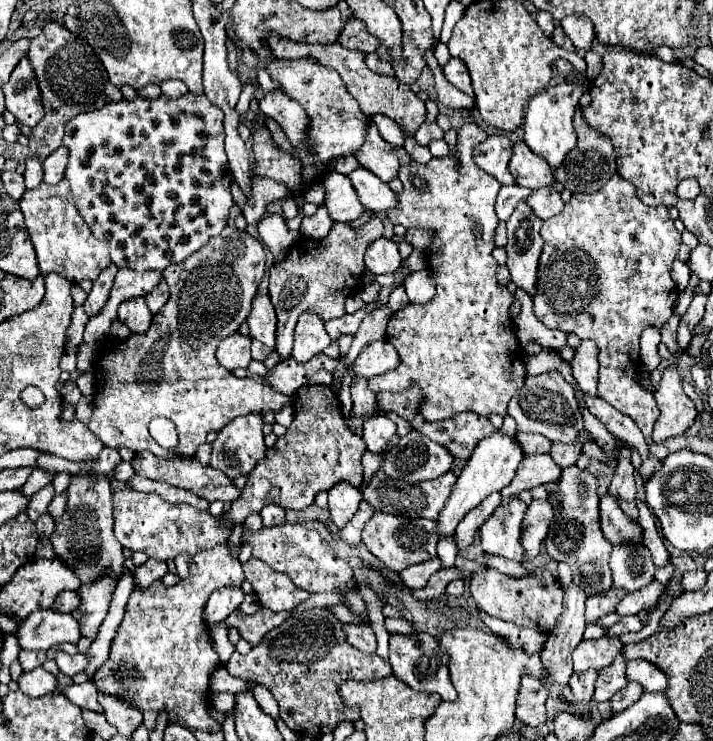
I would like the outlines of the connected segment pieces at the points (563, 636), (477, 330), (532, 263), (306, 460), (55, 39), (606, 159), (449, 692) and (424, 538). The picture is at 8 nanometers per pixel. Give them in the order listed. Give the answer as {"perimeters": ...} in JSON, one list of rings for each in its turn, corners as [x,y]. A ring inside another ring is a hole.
{"perimeters":[[[[574,583],[564,589],[564,613],[540,655],[542,663],[550,671],[548,683],[568,685],[572,675],[572,651],[582,641],[582,633],[586,629],[584,601],[586,593],[582,593],[582,589],[578,589]]],[[[464,123],[458,131],[456,151],[444,157],[432,157],[430,163],[410,163],[398,173],[398,179],[404,183],[404,191],[400,197],[400,207],[390,209],[388,219],[394,225],[402,225],[406,229],[420,227],[430,229],[436,233],[432,245],[426,249],[426,261],[430,271],[436,279],[436,295],[426,305],[406,305],[404,309],[396,311],[386,327],[386,339],[396,347],[400,355],[400,365],[384,375],[374,375],[368,379],[368,387],[374,393],[400,393],[410,389],[412,385],[420,387],[424,395],[424,403],[418,407],[420,415],[426,421],[440,421],[454,417],[462,411],[476,411],[480,415],[490,413],[504,413],[506,403],[514,397],[518,389],[522,389],[526,381],[526,367],[524,367],[524,351],[516,339],[516,327],[510,319],[510,305],[514,295],[510,289],[502,287],[496,279],[498,263],[492,257],[494,233],[498,227],[498,217],[494,211],[496,195],[500,191],[500,183],[490,177],[490,173],[482,171],[474,163],[472,151],[488,139],[488,133],[478,123]],[[418,175],[426,181],[426,189],[418,189],[412,177]]],[[[520,201],[512,213],[512,217],[506,221],[508,225],[508,269],[510,279],[526,289],[530,295],[534,295],[534,283],[536,283],[536,267],[538,257],[542,251],[542,219],[536,217],[536,213],[530,209],[526,201]]],[[[304,385],[294,395],[294,421],[286,435],[278,437],[272,449],[266,449],[266,455],[248,475],[242,497],[232,503],[232,509],[222,513],[218,521],[222,525],[242,525],[248,515],[260,513],[268,503],[276,503],[284,509],[304,509],[320,491],[328,491],[338,481],[350,481],[358,487],[362,483],[360,459],[364,453],[366,443],[362,435],[348,429],[332,387]]],[[[56,21],[46,23],[42,27],[42,33],[32,39],[28,59],[34,67],[38,87],[42,93],[42,105],[44,105],[42,121],[30,129],[30,135],[28,135],[30,153],[24,163],[26,165],[26,171],[24,171],[26,189],[34,189],[42,183],[44,159],[62,145],[66,121],[76,117],[78,113],[100,109],[106,103],[122,101],[124,97],[122,97],[122,91],[110,83],[104,65],[98,61],[90,45],[82,41],[82,37],[76,37],[74,33],[70,33]]],[[[582,119],[574,121],[574,129],[578,133],[578,145],[566,155],[562,165],[554,169],[554,177],[558,183],[564,185],[564,189],[572,193],[594,193],[616,173],[616,157],[612,141],[606,135],[590,129]]],[[[418,633],[414,637],[390,635],[390,665],[394,669],[394,675],[400,677],[406,685],[410,685],[416,691],[438,693],[444,701],[454,701],[456,691],[450,683],[448,661],[450,661],[448,651],[438,643],[436,637],[432,637],[428,633]]],[[[374,513],[362,531],[362,541],[366,543],[370,553],[374,553],[388,569],[400,573],[402,569],[414,563],[424,563],[436,557],[436,545],[438,545],[436,525],[438,525],[436,519],[424,519],[424,517],[408,519],[402,515]]]]}

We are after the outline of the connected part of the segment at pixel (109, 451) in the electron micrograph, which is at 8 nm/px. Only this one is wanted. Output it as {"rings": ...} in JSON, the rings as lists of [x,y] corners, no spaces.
{"rings":[[[104,447],[104,449],[98,453],[96,461],[92,463],[92,471],[96,471],[96,473],[106,473],[108,477],[112,477],[112,469],[114,469],[118,463],[120,463],[118,451],[112,449],[112,447]]]}

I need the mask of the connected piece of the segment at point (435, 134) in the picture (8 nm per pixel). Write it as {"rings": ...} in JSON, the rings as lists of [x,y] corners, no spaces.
{"rings":[[[422,123],[420,129],[414,133],[414,139],[420,145],[428,145],[430,139],[442,139],[442,137],[444,137],[444,131],[436,123]]]}

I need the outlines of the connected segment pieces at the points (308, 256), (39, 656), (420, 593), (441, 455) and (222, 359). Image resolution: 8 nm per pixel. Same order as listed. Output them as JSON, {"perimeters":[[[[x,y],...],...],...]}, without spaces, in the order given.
{"perimeters":[[[[380,217],[364,223],[360,229],[350,229],[346,223],[334,223],[330,233],[324,239],[302,239],[290,247],[288,257],[270,267],[270,285],[268,295],[278,315],[278,353],[282,359],[290,357],[294,343],[294,327],[298,317],[304,311],[316,313],[320,319],[342,317],[344,303],[348,297],[362,291],[362,273],[364,273],[364,253],[370,243],[382,237]]],[[[22,649],[18,661],[20,661],[24,671],[32,671],[32,669],[40,667],[46,661],[46,653],[42,653],[42,651],[24,651]]],[[[450,567],[450,569],[442,569],[438,573],[434,573],[434,577],[430,577],[426,589],[418,589],[414,591],[414,597],[422,599],[422,601],[438,601],[442,597],[442,593],[446,591],[446,585],[454,579],[462,579],[462,571],[456,569],[456,567]]],[[[410,431],[398,441],[396,447],[388,451],[382,469],[388,477],[422,483],[448,473],[452,463],[454,457],[446,447],[434,443],[418,431]]],[[[232,333],[228,335],[226,339],[220,341],[218,345],[218,351],[216,351],[216,359],[218,363],[228,369],[228,371],[234,371],[238,367],[248,367],[250,363],[250,343],[252,339],[248,335],[242,335],[242,333]]]]}

